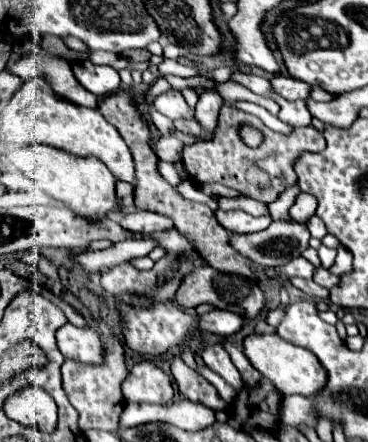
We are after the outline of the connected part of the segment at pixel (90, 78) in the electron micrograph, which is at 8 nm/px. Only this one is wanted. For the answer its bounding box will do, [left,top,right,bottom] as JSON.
[72,61,120,95]

